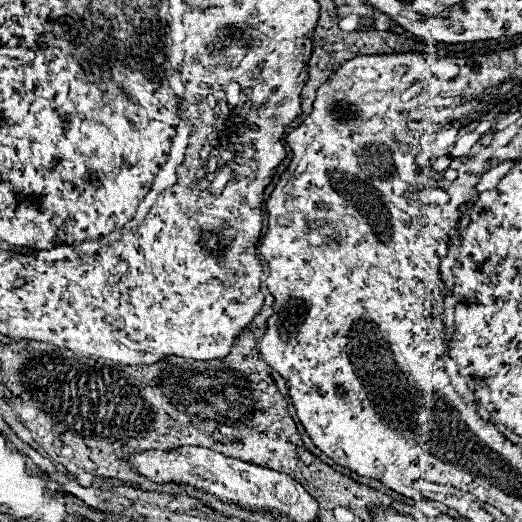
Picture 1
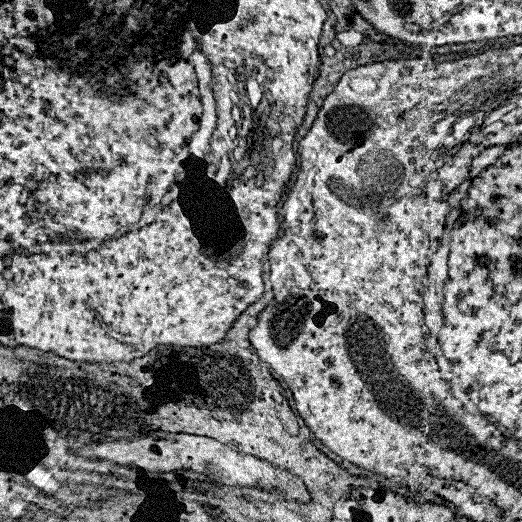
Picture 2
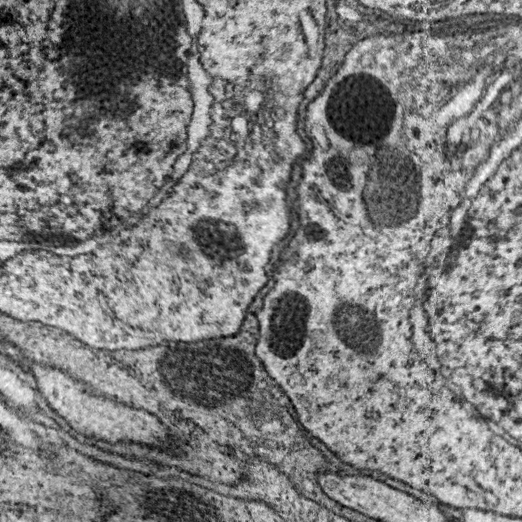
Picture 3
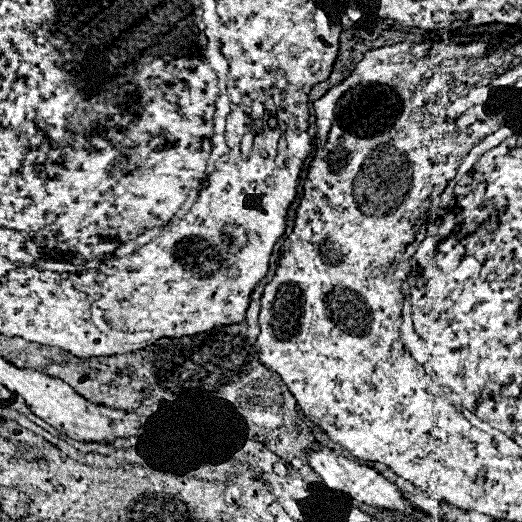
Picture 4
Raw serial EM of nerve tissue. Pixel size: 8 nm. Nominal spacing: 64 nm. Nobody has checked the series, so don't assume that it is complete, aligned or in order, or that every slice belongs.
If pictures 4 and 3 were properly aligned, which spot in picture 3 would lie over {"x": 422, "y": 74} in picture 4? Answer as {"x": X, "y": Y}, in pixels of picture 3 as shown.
{"x": 407, "y": 65}

